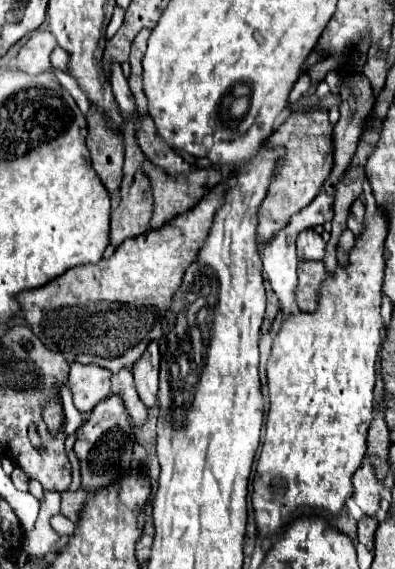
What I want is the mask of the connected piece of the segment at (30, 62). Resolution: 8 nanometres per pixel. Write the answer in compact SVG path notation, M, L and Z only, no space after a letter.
M36 30L16 56L16 68L26 74L40 74L50 68L50 52L56 46L56 38L50 30Z

